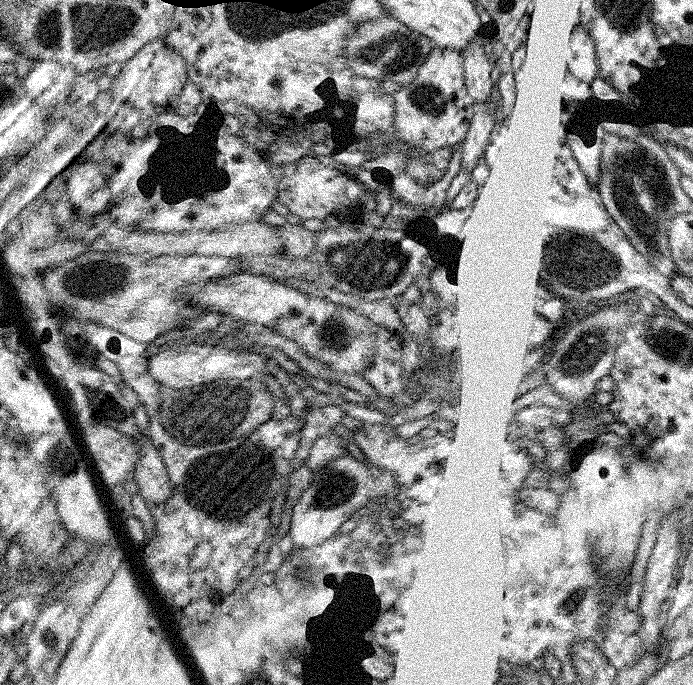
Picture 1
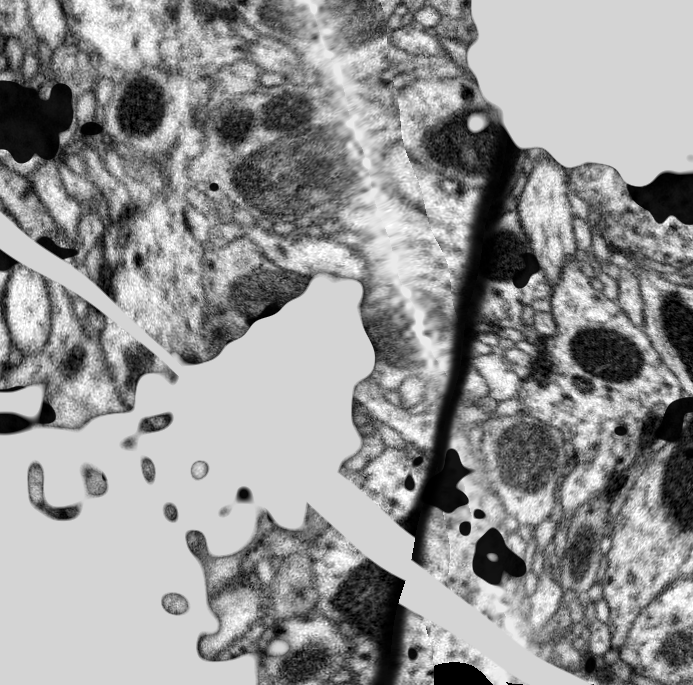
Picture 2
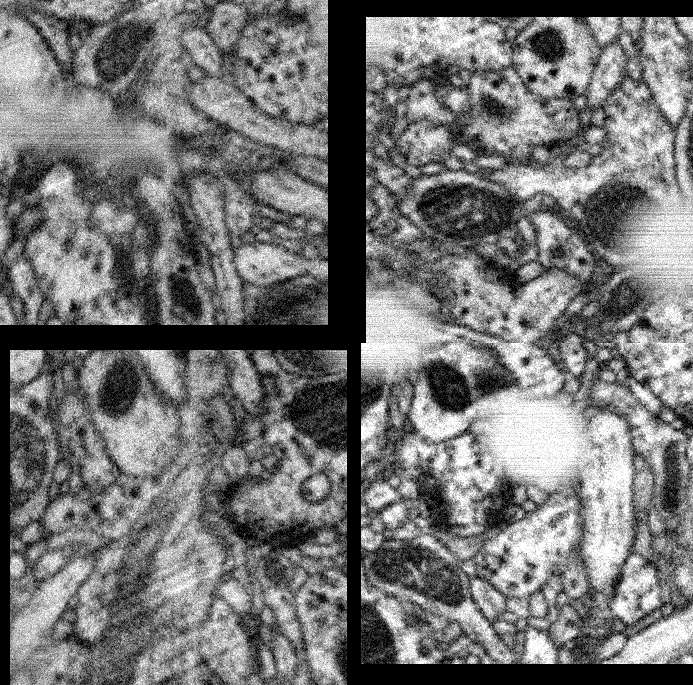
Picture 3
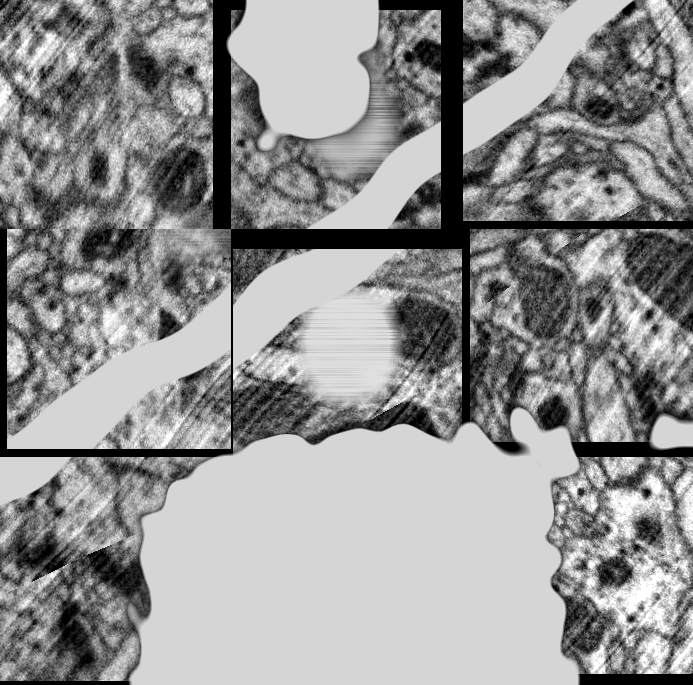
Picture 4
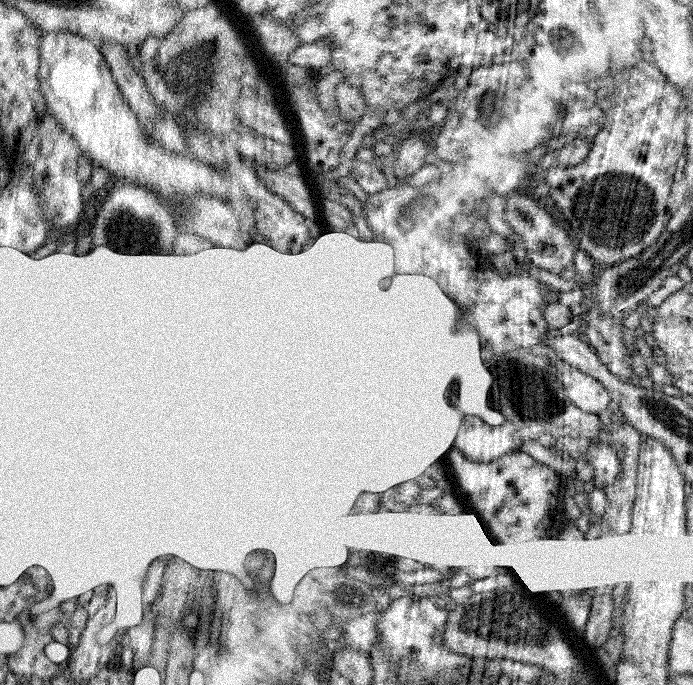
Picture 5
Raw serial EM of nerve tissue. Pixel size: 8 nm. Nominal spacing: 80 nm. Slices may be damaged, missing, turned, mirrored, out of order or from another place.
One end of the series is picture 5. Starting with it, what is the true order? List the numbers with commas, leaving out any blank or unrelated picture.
5, 3, 1, 4, 2

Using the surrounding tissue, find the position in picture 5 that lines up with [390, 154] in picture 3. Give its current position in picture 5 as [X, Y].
[375, 163]

